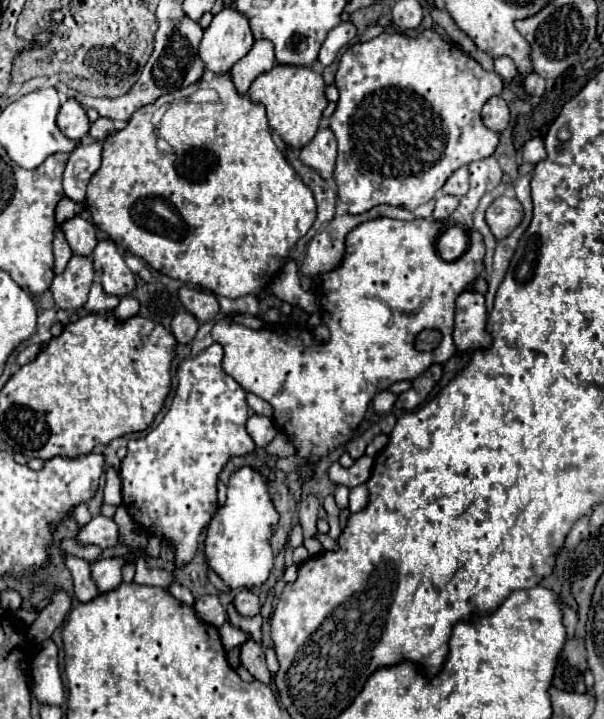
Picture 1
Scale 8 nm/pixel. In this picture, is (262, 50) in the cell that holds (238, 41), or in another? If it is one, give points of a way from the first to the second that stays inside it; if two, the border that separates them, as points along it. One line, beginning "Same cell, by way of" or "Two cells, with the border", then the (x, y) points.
Two cells, with the border (230, 72), (231, 67), (249, 53), (256, 40)

